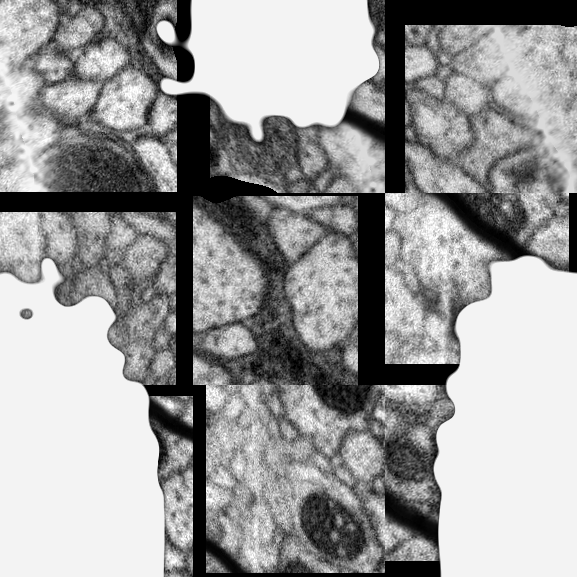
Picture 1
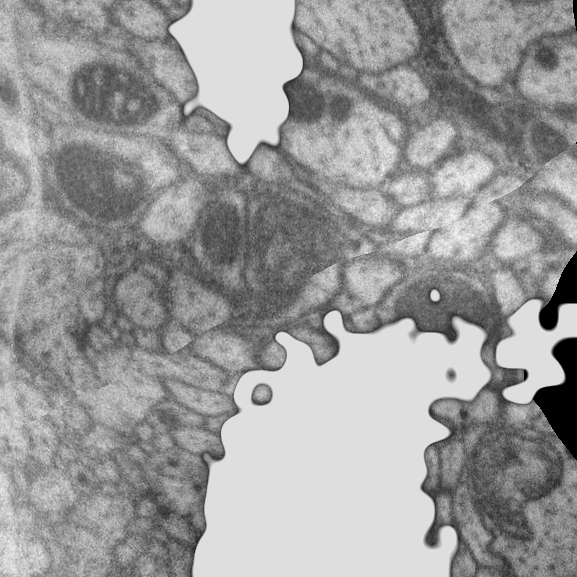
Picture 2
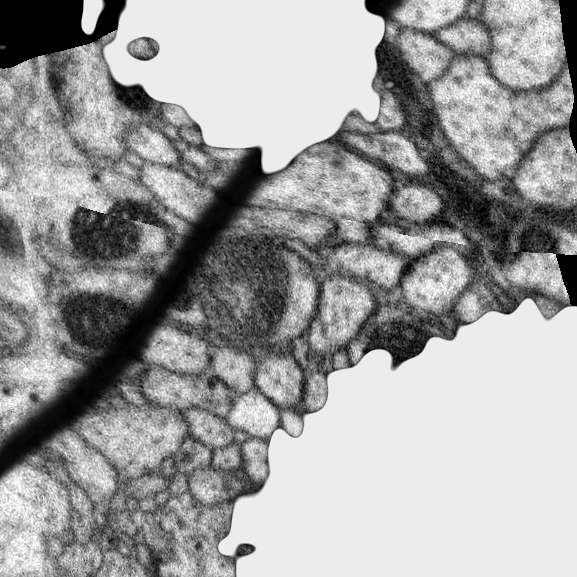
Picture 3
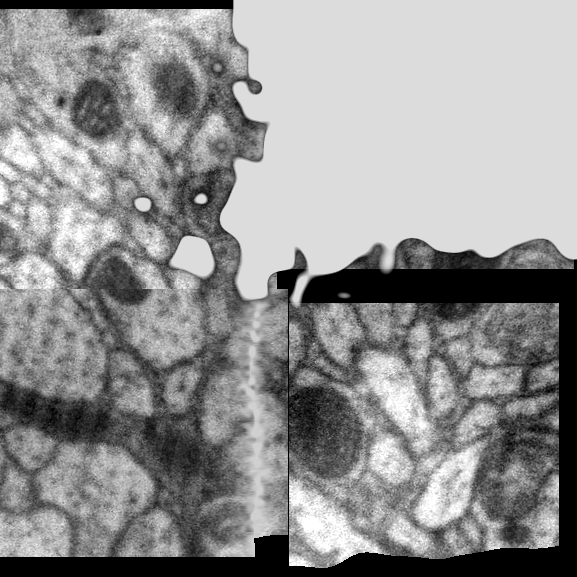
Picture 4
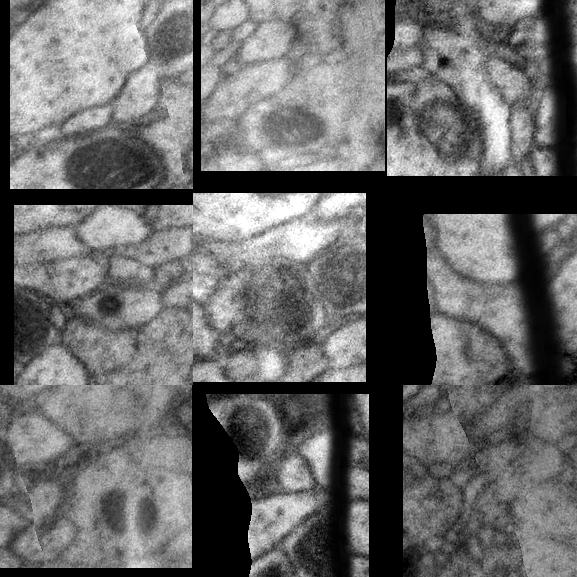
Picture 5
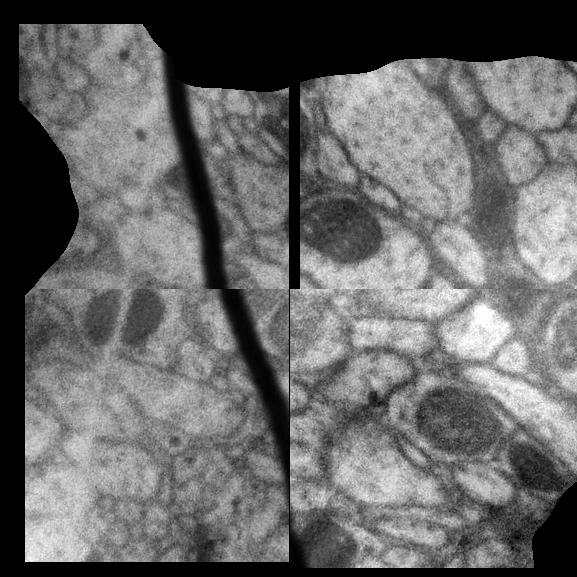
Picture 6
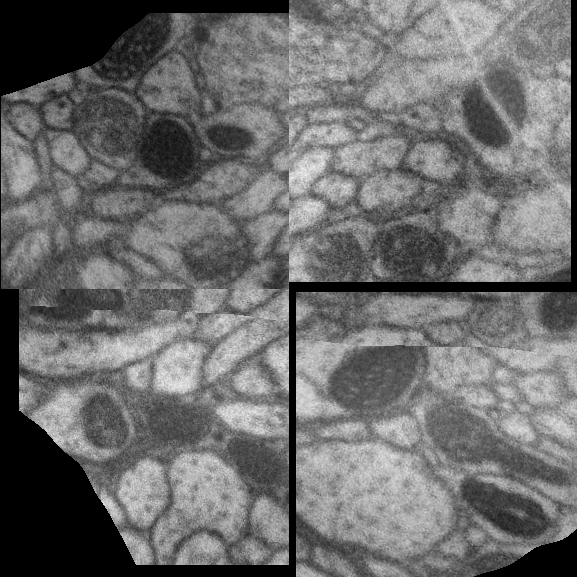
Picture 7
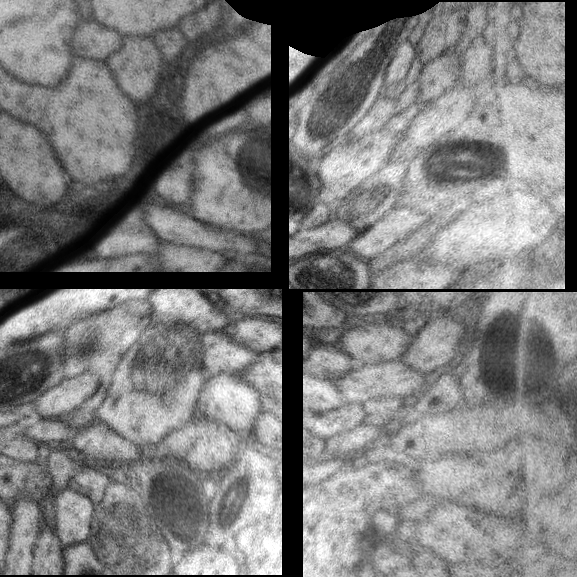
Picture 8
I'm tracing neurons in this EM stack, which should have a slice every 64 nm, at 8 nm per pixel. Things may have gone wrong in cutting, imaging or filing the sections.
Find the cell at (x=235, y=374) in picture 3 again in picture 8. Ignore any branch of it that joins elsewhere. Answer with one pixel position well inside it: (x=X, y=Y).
(x=330, y=360)

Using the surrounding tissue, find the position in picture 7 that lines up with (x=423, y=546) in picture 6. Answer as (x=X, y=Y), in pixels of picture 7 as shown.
(x=97, y=191)

